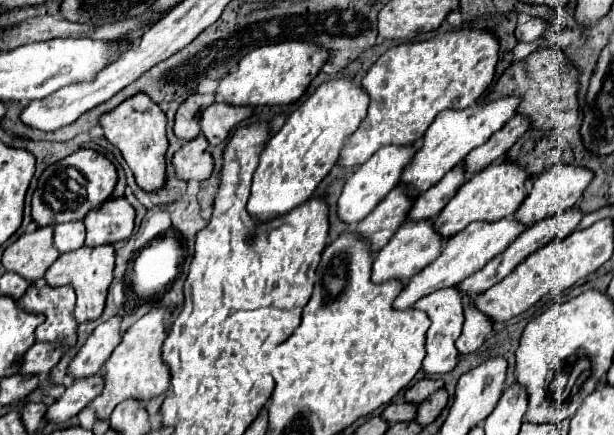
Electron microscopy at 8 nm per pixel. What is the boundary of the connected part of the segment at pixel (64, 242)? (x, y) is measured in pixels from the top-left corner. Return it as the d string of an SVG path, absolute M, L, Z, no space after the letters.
M68 222L54 226L54 246L58 252L70 252L84 246L84 222Z

